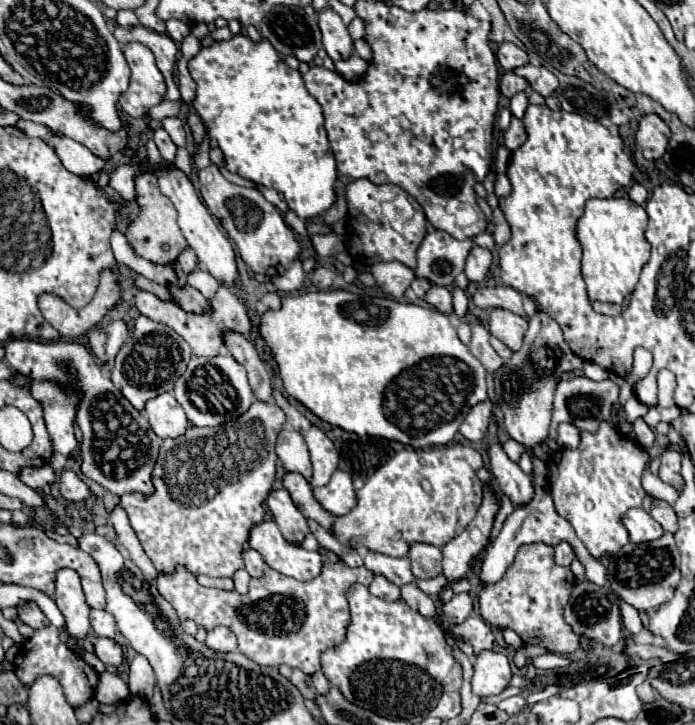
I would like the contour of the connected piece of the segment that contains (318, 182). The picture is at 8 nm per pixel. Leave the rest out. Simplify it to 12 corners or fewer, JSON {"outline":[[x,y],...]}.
{"outline":[[267,39],[189,61],[231,173],[301,219],[337,199],[321,105]]}

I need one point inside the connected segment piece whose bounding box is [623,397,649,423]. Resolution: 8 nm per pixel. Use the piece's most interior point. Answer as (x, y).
(633, 409)

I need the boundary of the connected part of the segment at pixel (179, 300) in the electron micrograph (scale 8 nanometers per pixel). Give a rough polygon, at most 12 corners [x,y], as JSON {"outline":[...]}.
{"outline":[[171,287],[171,297],[185,311],[203,313],[209,301],[193,287]]}

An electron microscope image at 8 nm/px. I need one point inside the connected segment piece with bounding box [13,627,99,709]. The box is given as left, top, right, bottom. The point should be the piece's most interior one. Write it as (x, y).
(44, 654)

